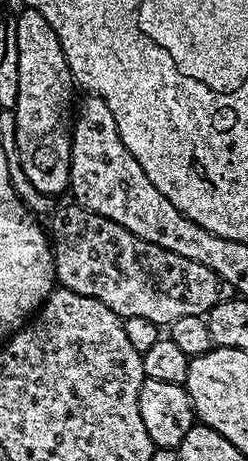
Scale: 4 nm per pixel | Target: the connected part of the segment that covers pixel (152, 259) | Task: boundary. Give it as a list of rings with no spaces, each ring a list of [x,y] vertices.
[[[74,203],[61,206],[52,215],[49,244],[55,254],[55,280],[59,285],[69,291],[77,291],[77,295],[97,299],[97,303],[103,303],[109,311],[124,319],[153,319],[153,323],[160,327],[170,327],[185,315],[206,317],[208,311],[225,297],[223,280],[209,271],[209,267],[193,259],[173,255],[173,251],[165,251],[157,247],[157,243],[149,243],[133,235],[133,231],[125,231],[121,223],[113,223],[113,219],[105,219],[105,215],[97,215]]]

